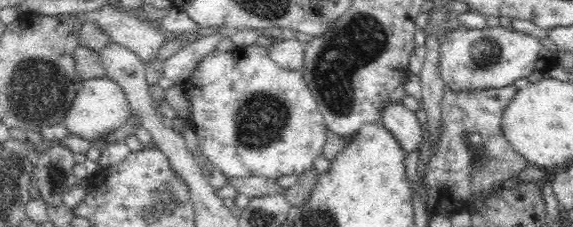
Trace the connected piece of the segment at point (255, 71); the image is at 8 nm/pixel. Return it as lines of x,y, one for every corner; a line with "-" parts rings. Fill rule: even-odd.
256,43
228,52
213,48
203,56
183,88
191,105
189,122
196,133
199,151
227,180
248,176
277,180
285,174
300,175
313,169
315,160
323,156
328,128
307,81
302,72
277,66
267,48

